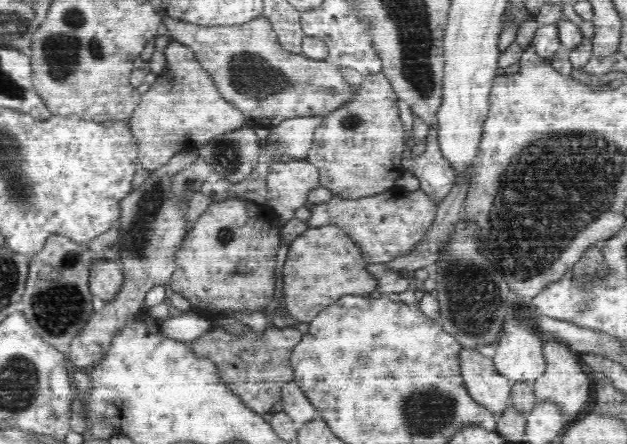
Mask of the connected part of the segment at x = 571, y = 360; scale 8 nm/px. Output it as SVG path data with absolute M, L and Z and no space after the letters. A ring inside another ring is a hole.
M547 338L544 343L543 356L545 356L545 372L533 382L534 396L536 402L550 402L558 408L558 412L564 416L581 415L584 411L591 408L592 382L589 382L588 375L581 369L581 361L577 360L577 353L559 339ZM587 406L587 408L585 408Z

